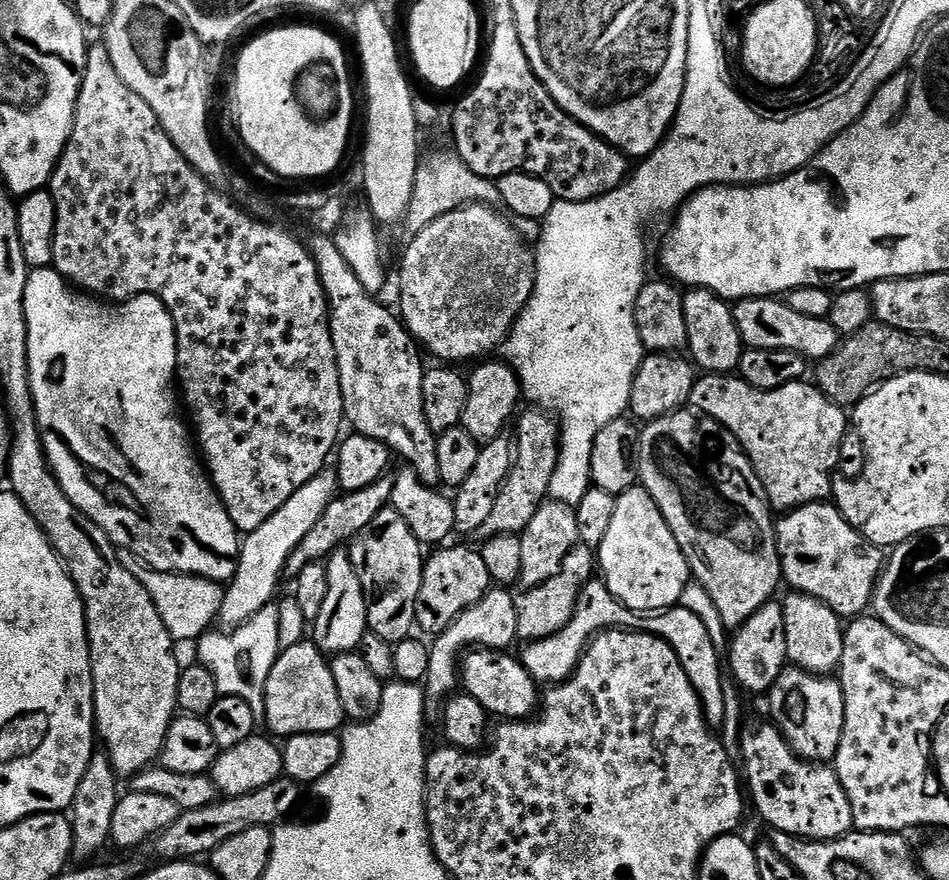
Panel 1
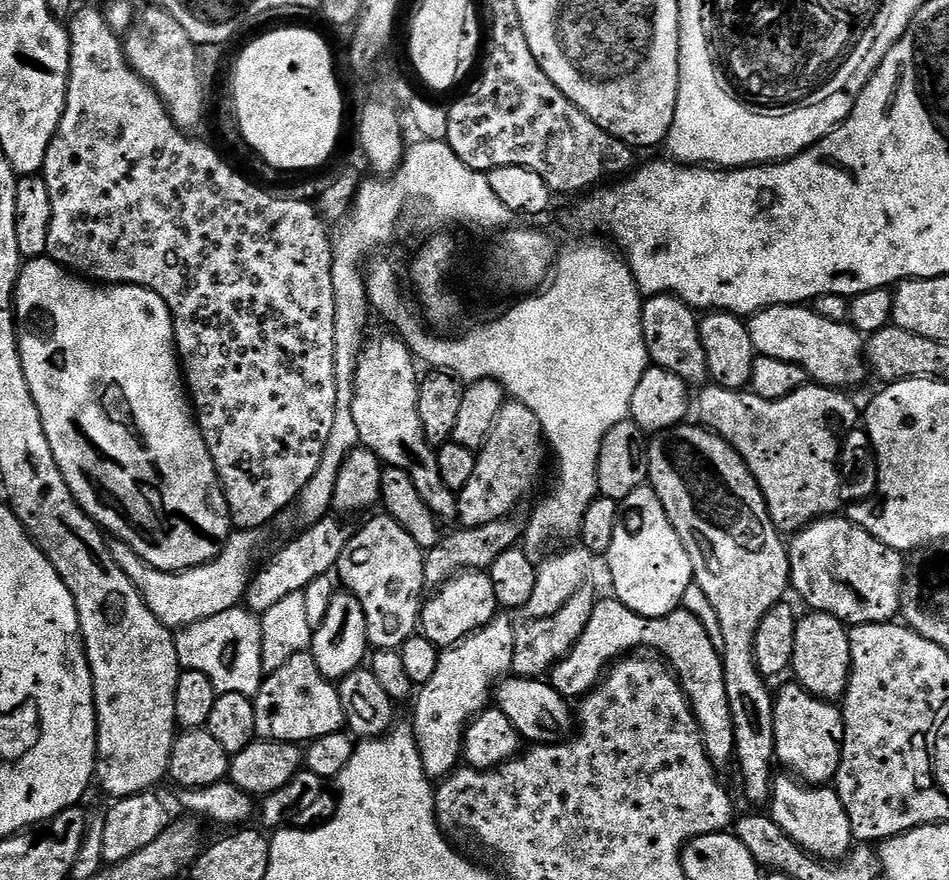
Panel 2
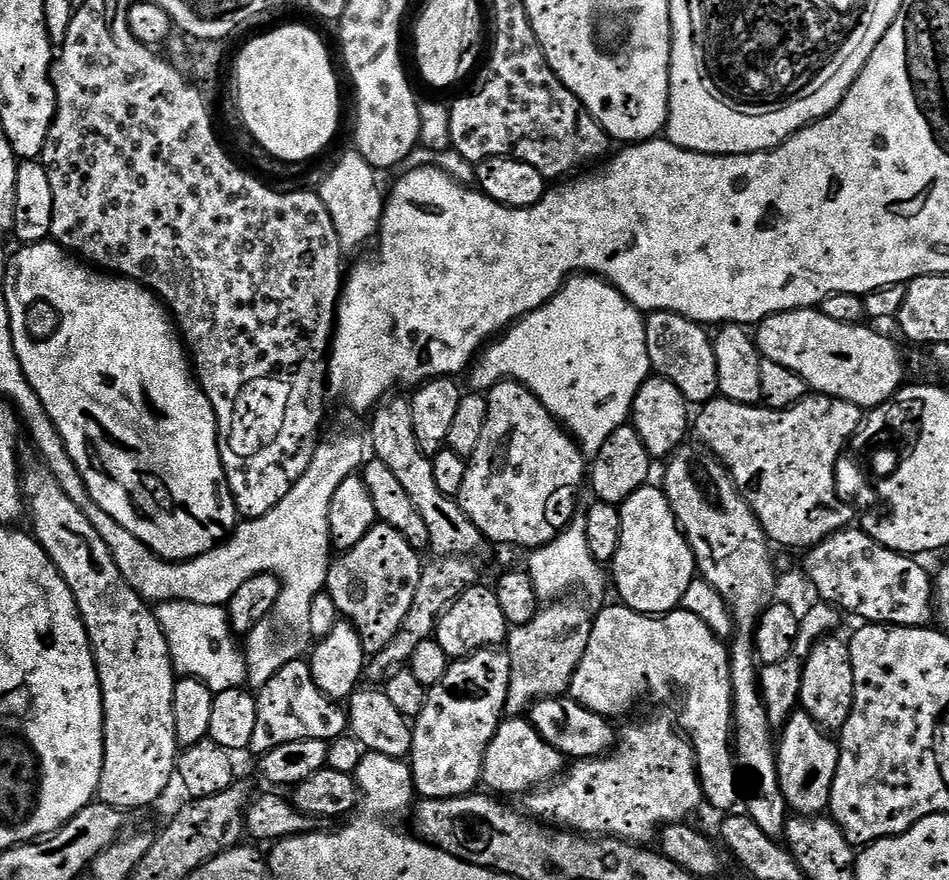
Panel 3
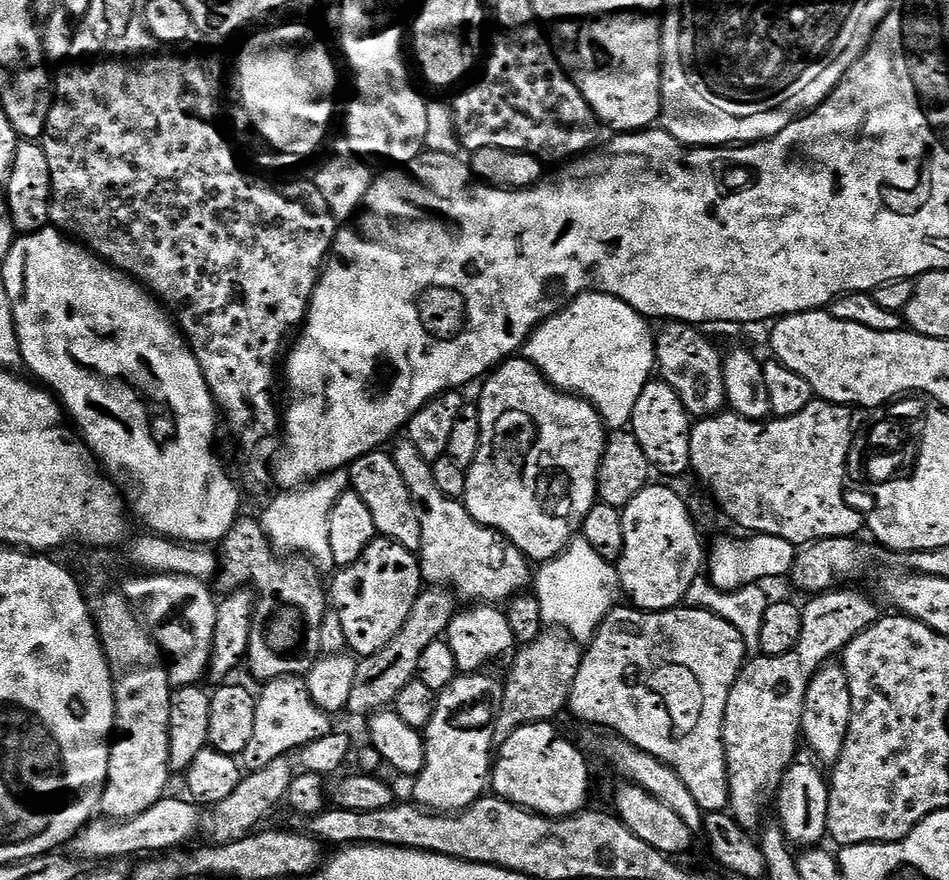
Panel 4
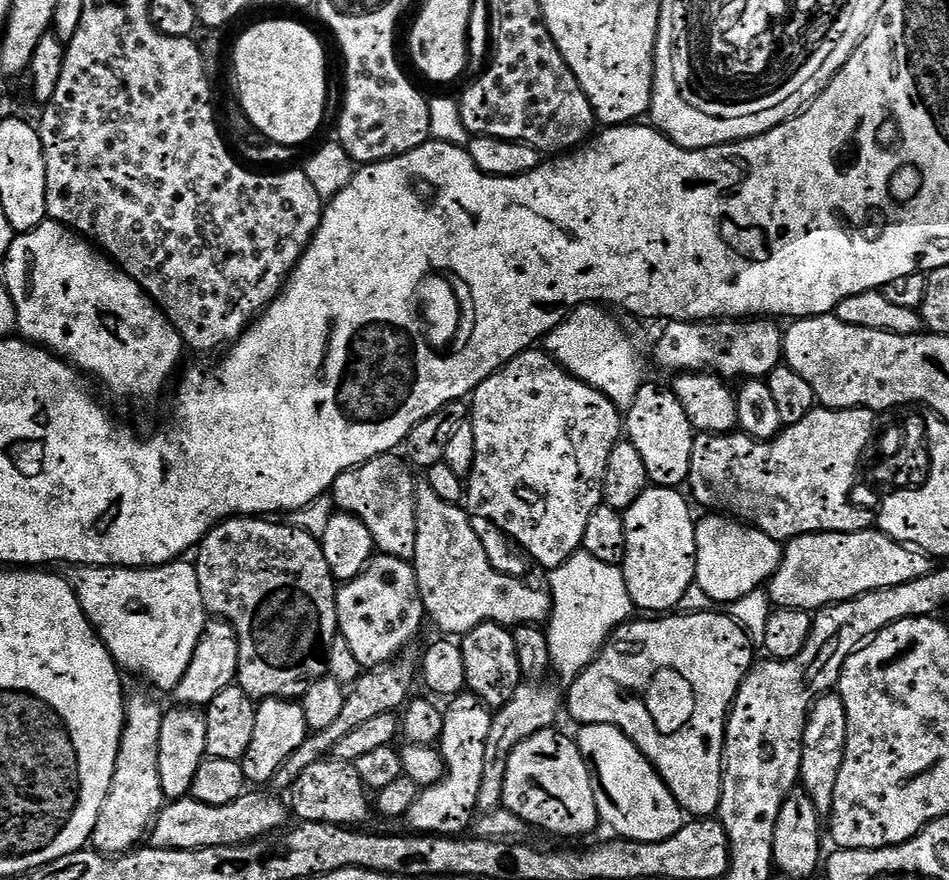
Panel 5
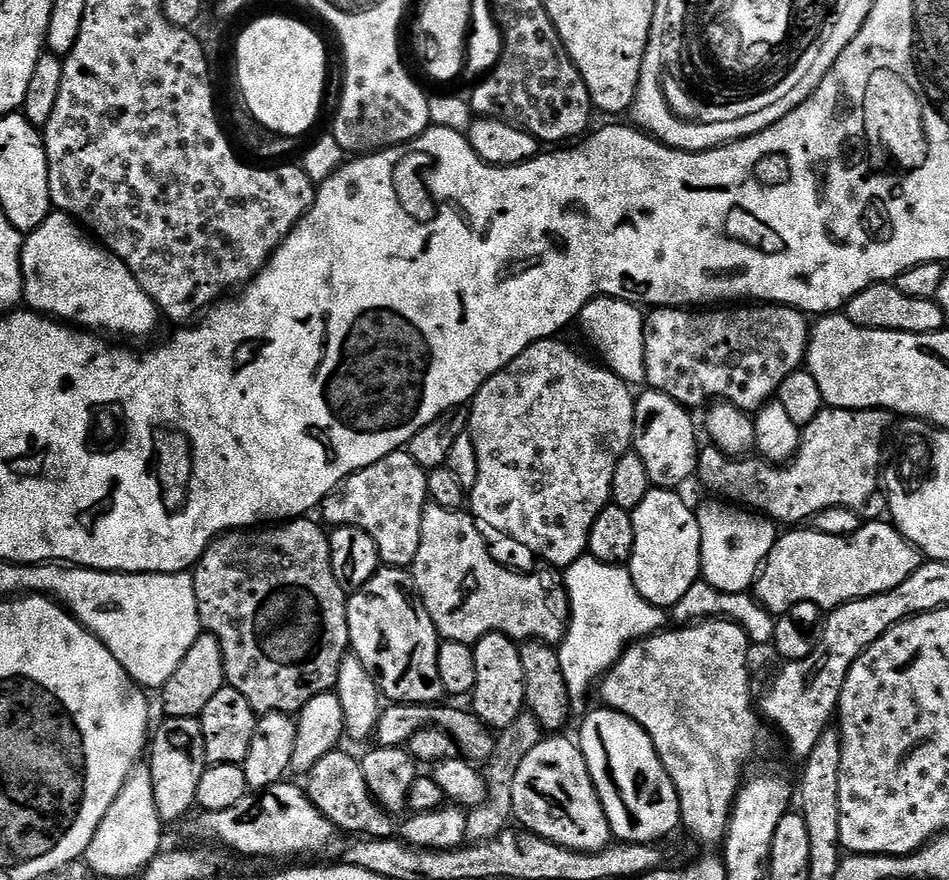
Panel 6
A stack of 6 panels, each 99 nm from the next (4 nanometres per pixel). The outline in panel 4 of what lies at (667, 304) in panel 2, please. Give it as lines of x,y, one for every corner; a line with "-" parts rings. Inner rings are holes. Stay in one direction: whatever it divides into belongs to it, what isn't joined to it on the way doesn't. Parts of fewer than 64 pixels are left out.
668,322
664,328
655,333
656,367
659,379
664,380
682,398
682,406
686,406
689,416
703,418
715,416
725,411
726,382
724,381
724,362
719,352
699,327
679,322

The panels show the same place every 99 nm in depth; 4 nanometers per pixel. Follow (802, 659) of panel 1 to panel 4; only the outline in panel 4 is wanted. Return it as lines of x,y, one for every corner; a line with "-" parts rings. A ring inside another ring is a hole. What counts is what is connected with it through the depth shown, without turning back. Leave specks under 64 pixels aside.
829,662
816,671
806,690
806,702
802,706
800,719
803,747
821,765
835,766
838,758
842,758
842,746
846,746
846,734
850,730
851,717
850,678
846,678
843,663

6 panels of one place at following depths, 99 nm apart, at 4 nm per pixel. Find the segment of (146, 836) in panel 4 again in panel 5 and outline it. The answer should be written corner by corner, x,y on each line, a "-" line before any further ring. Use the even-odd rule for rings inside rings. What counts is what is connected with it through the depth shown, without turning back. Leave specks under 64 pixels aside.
249,791
238,802
226,806
206,806
191,798
165,803
160,815
154,821
150,836
162,848
194,850
195,848
213,848
231,844
247,844
249,840
259,840
283,829
289,823
290,808
276,796
259,796
259,791

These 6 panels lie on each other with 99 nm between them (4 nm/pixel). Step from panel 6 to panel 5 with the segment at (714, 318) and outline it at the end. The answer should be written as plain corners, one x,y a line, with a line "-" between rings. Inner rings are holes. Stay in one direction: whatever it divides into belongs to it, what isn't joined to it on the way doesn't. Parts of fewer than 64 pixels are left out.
745,318
739,322
672,322
656,344
656,364
671,374
706,372
725,381
765,379
781,367
784,332
768,318

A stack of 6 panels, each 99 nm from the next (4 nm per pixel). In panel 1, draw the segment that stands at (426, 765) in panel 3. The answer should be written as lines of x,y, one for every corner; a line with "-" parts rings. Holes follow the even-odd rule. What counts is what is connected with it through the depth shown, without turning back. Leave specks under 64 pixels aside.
496,586
483,596
470,610
458,614
454,622
445,632
440,633
431,641
428,653
430,666
426,670
426,678
422,682
424,689
424,714
429,721
439,721
442,709
449,696
461,687
461,660
469,650
491,648
497,650
511,649
512,643
517,643
518,610
514,606
514,595
507,587

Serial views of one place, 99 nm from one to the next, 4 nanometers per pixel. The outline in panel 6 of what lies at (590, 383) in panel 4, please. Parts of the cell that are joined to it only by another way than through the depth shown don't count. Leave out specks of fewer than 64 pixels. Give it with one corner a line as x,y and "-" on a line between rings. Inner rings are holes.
599,296
591,300
581,310
578,317
578,324
581,324
587,340
600,354
599,359
603,365
611,369
616,376
622,378
624,383
632,388
638,388
647,383
645,378
645,323
645,315
637,305
620,299
610,299
608,296

